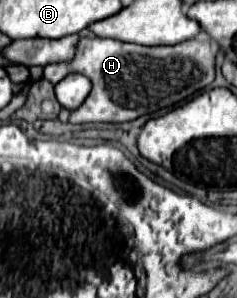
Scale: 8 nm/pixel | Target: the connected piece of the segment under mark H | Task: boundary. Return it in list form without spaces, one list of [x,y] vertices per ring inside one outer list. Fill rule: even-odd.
[[[81,37],[75,57],[71,61],[49,63],[45,67],[45,79],[53,85],[59,83],[69,73],[81,73],[91,81],[91,93],[83,101],[79,109],[69,115],[69,123],[125,123],[133,121],[141,115],[153,113],[163,107],[171,107],[175,103],[185,101],[195,91],[207,87],[215,77],[215,49],[209,41],[183,41],[177,45],[161,45],[161,47],[145,47],[135,43],[123,43],[115,39],[99,39],[99,37]]]

